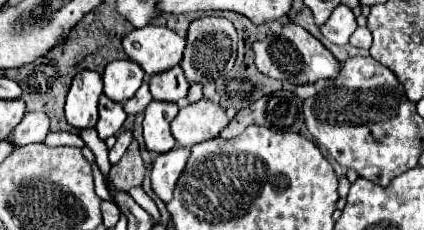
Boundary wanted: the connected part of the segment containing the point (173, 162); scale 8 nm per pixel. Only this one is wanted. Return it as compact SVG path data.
M171 149L167 153L161 153L155 161L153 161L153 171L151 171L151 181L153 181L153 191L159 195L159 199L163 199L165 203L169 203L173 199L173 189L175 183L179 179L179 175L183 173L183 167L187 165L187 157L191 155L189 149Z

